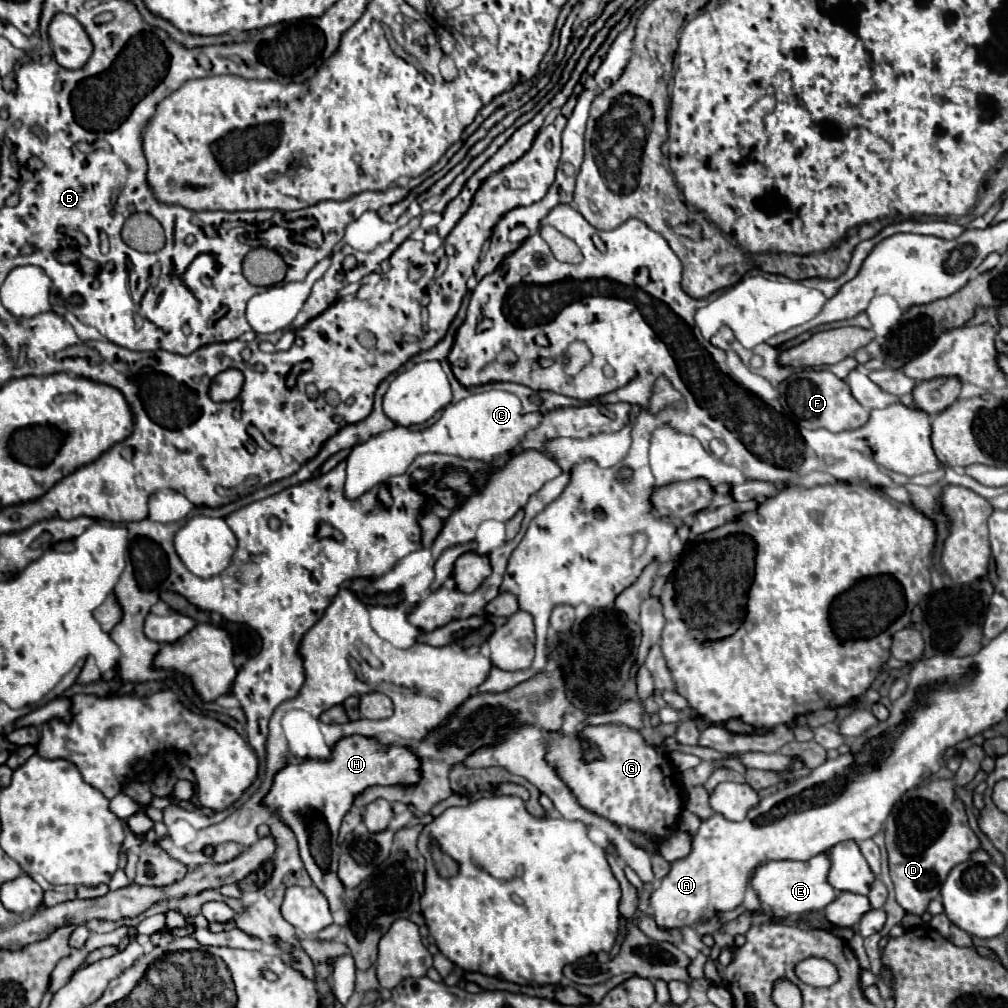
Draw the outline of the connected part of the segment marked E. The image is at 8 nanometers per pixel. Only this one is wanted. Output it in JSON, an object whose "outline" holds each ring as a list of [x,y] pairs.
{"outline":[[[826,852],[806,862],[792,862],[792,860],[766,862],[756,868],[750,886],[756,890],[764,908],[786,914],[804,914],[812,910],[822,910],[826,908],[826,904],[836,900],[836,890],[828,884],[828,870],[830,870],[830,860]]]}

